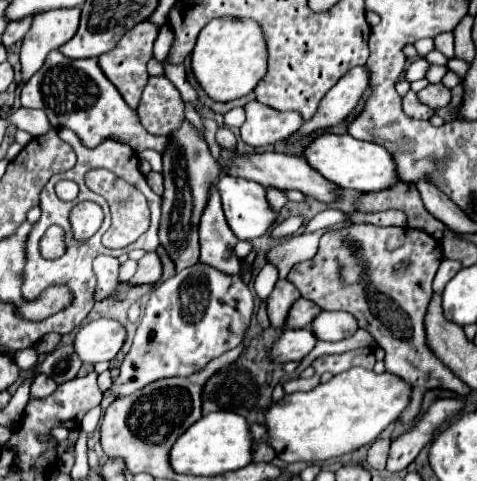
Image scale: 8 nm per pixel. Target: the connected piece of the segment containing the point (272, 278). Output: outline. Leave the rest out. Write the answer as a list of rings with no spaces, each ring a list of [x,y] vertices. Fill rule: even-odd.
[[[266,264],[254,278],[254,292],[260,302],[266,302],[272,294],[272,288],[278,282],[278,268],[274,264]]]

